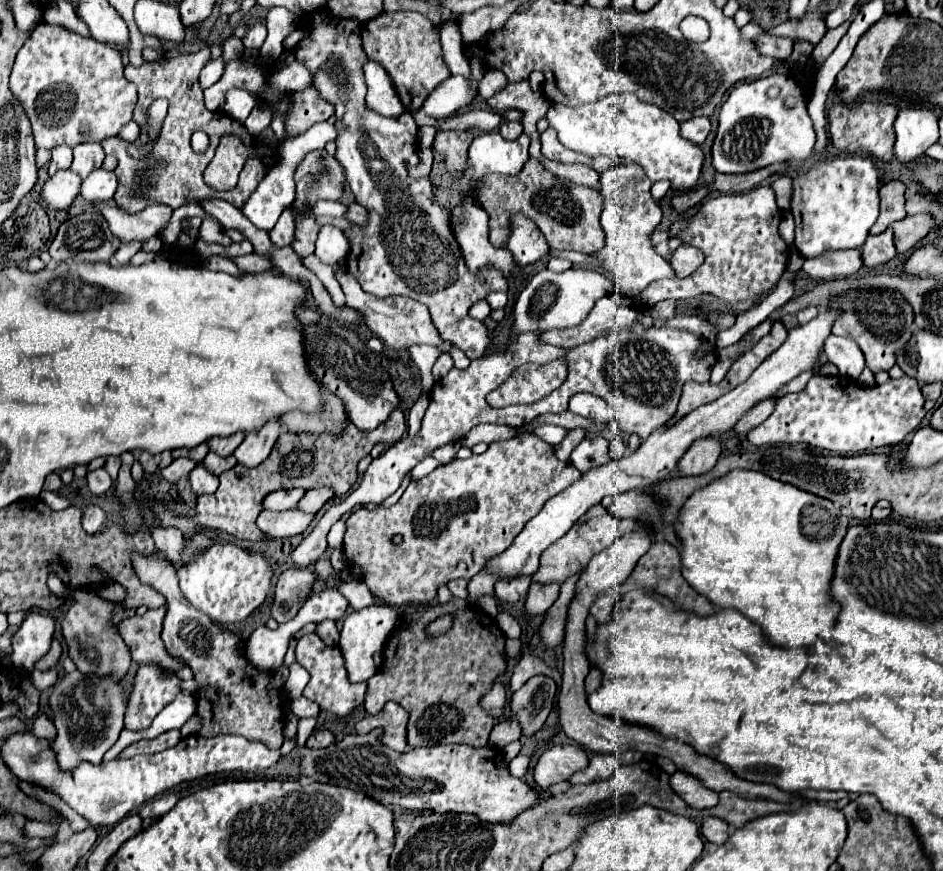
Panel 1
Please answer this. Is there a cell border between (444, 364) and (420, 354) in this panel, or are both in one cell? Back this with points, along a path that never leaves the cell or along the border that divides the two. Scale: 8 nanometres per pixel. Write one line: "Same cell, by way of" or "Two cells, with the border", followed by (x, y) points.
Two cells, with the border (435, 382), (432, 369), (435, 365), (435, 362), (438, 360), (438, 357), (442, 355), (443, 352)

